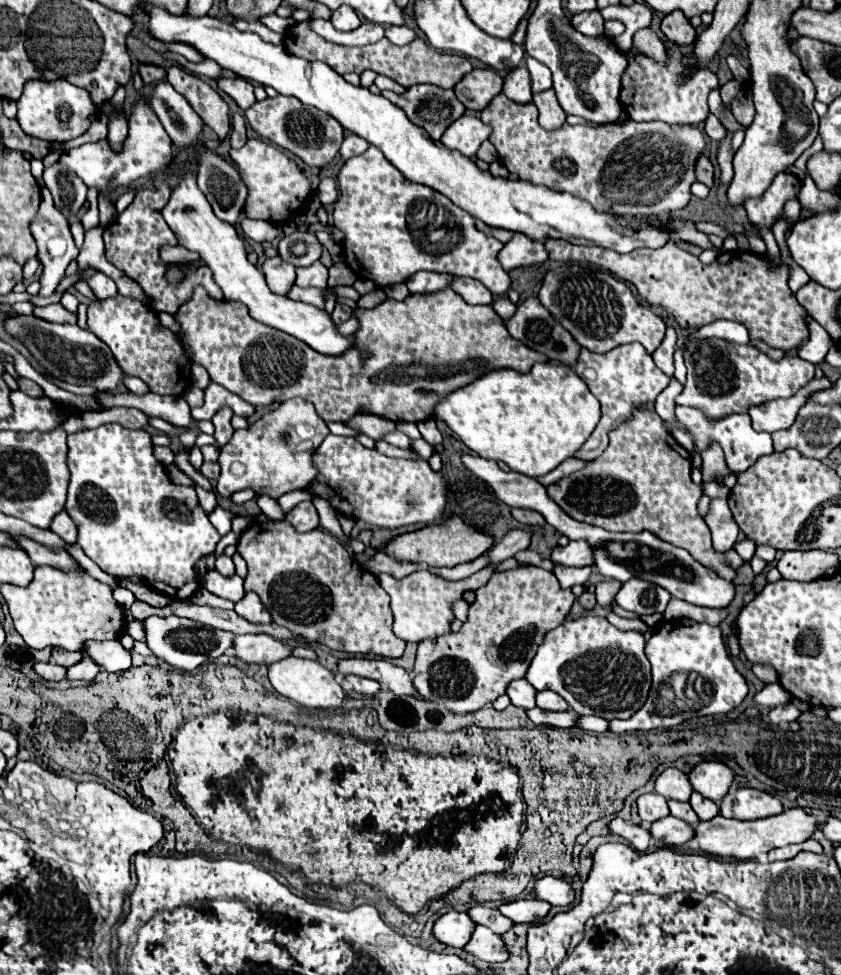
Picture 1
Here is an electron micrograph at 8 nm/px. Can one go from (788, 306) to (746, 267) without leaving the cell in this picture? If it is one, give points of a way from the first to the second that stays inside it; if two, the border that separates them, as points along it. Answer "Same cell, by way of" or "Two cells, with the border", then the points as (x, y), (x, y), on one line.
Same cell, by way of (767, 287)

